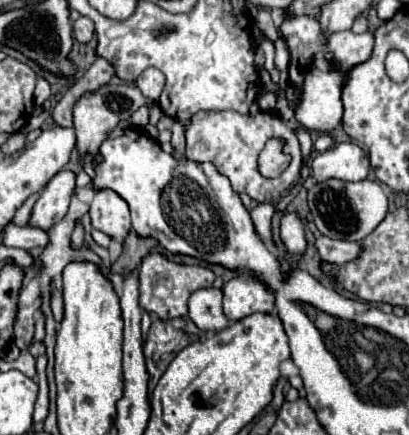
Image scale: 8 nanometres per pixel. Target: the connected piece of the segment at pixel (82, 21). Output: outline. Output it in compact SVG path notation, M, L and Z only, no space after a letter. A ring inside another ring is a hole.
M81 16L79 20L75 20L75 22L73 22L73 36L75 36L75 40L77 40L77 42L87 44L87 42L93 38L93 34L95 34L93 20L89 20L89 18Z

